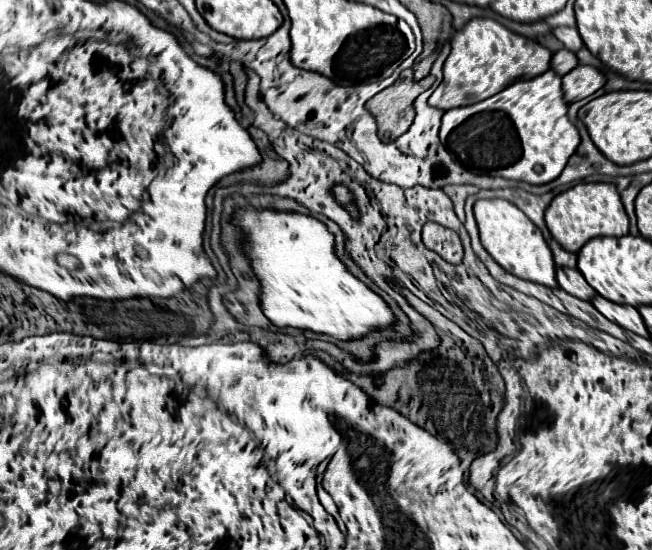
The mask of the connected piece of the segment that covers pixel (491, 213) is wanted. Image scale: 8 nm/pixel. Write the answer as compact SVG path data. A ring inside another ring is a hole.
M480 199L474 203L474 217L480 229L480 241L498 265L502 265L508 273L518 275L520 279L546 287L558 287L556 263L542 231L514 203L506 199Z

